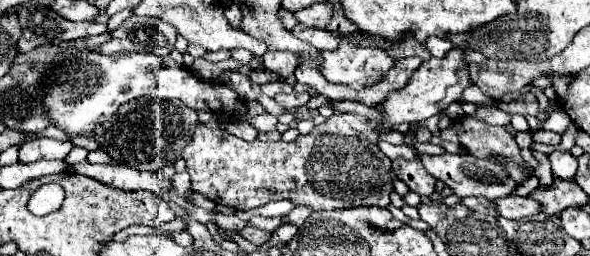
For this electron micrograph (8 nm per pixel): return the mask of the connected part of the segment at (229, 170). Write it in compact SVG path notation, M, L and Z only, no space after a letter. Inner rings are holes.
M336 112L330 120L326 120L324 124L316 126L308 136L298 136L294 142L260 142L260 140L254 140L254 142L244 142L236 136L232 136L230 132L226 130L220 130L220 128L206 128L204 124L198 124L190 144L186 146L186 152L182 152L182 158L186 160L186 172L190 174L190 180L192 180L192 190L198 192L198 194L204 194L206 198L210 198L212 202L216 204L224 204L224 206L230 206L234 210L252 210L252 208L258 208L258 206L264 206L268 202L276 202L276 200L290 200L294 202L296 206L310 206L312 210L342 210L342 208L356 208L356 206L380 206L380 208L386 208L390 204L390 194L394 192L394 174L392 174L392 162L380 152L378 148L378 142L380 142L380 130L378 128L370 128L370 120L372 118L366 118L362 114L354 114L354 112Z

